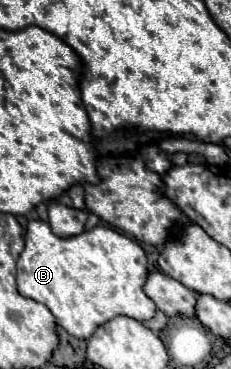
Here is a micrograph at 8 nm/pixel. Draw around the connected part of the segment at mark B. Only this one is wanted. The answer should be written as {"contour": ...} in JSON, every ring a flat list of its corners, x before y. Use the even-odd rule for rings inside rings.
{"contour":[[30,221,16,283,20,295,44,303,70,335,88,339,98,325,116,315,130,315,138,321,154,317,156,305,142,291,146,277,144,249,112,227,96,225,74,237,58,237,48,223]]}

